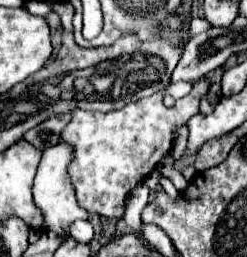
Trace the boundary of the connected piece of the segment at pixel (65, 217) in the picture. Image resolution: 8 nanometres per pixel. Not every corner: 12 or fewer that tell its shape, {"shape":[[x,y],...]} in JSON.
{"shape":[[72,147],[42,153],[34,203],[44,227],[68,239],[70,223],[88,219],[66,167]]}

